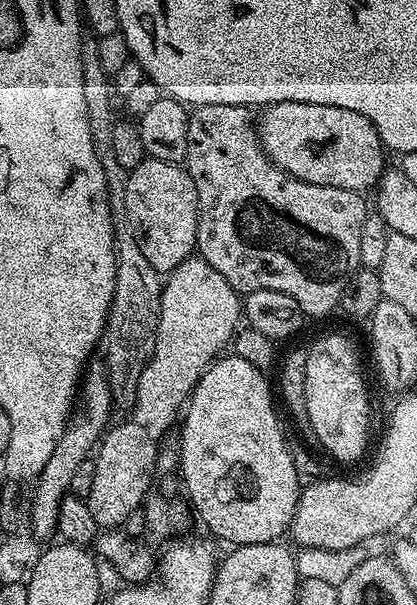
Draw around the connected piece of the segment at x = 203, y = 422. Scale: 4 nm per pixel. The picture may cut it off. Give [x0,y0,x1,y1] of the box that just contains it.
[180,354,300,546]

